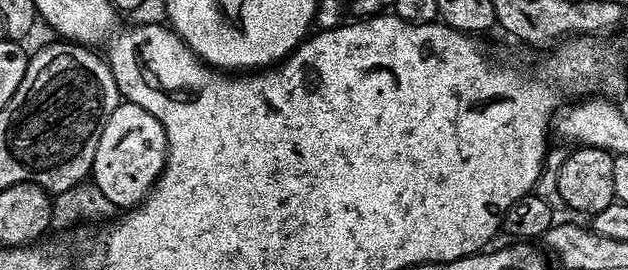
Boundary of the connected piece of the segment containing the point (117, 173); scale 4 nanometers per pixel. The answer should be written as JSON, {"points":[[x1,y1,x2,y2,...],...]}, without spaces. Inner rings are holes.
{"points":[[122,101,115,108,115,112,111,112,103,128,103,136,99,136,91,181,97,185,99,192,103,192,103,196,107,196,107,200,111,200,115,208,135,207,145,201,157,182,165,166,168,147,163,124,159,124,159,120,151,116,151,112,139,108,139,104,134,102]]}

